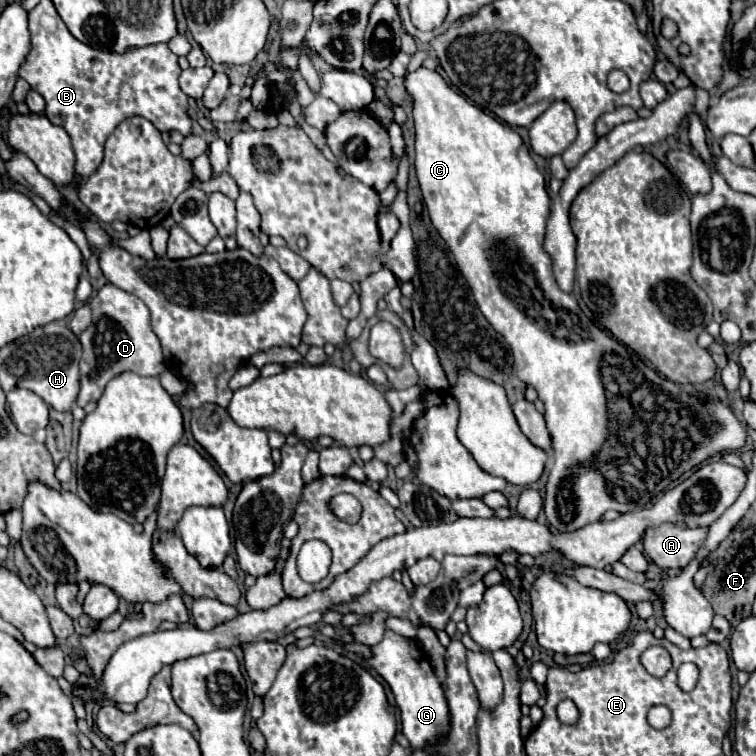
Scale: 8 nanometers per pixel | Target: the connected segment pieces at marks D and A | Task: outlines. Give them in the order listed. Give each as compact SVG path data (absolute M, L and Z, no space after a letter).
M104 285L90 301L92 325L80 335L82 359L80 359L80 393L78 405L84 407L90 401L98 401L106 389L106 383L120 375L120 371L132 371L142 377L160 375L166 365L162 365L162 349L150 325L150 311L136 295L116 287Z
M662 523L644 533L644 555L662 569L684 569L702 547L708 527L688 529L684 523Z

